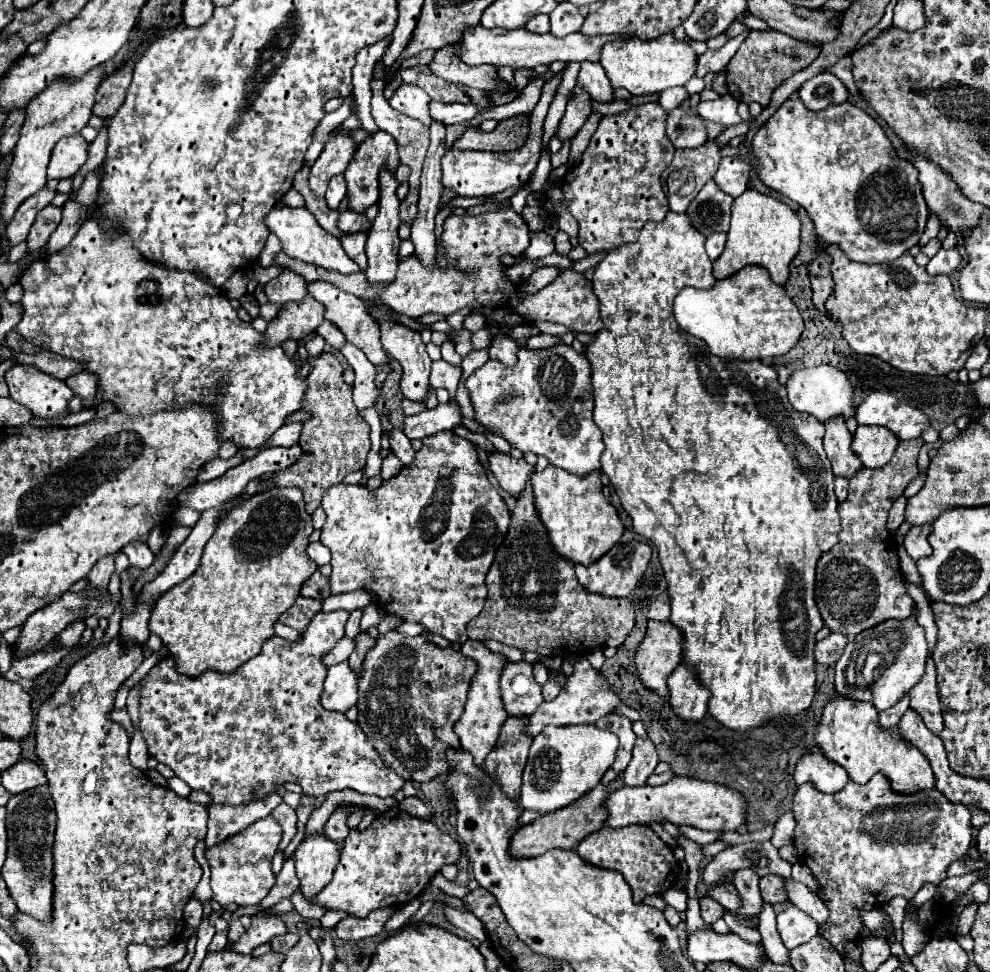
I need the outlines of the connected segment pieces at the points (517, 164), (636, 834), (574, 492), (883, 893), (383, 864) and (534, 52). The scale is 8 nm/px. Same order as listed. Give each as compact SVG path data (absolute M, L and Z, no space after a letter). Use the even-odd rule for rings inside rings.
M563 71L553 73L553 77L549 81L545 81L541 99L533 109L531 129L527 133L523 147L519 147L515 151L507 151L507 153L505 151L493 153L493 151L457 151L457 149L453 151L453 149L449 149L441 159L441 167L443 167L441 183L443 183L443 187L455 191L461 197L491 197L491 195L501 193L509 187L519 187L521 183L525 183L539 161L541 139L543 139L543 119L547 115L547 109L555 97L555 91L557 91L561 79L563 79Z
M605 825L603 829L587 835L579 843L577 853L591 865L623 873L625 881L633 889L635 903L641 903L647 895L663 895L679 881L679 861L673 857L671 847L645 825L629 825L619 829Z
M547 465L543 471L535 471L531 477L537 511L545 523L555 551L569 557L573 563L593 563L609 551L623 535L625 527L617 509L605 499L601 491L601 473L575 475L555 465Z
M875 773L865 785L849 781L837 793L821 793L813 783L805 783L793 797L793 815L797 821L793 843L799 851L799 861L809 865L813 871L821 885L821 897L831 911L829 923L821 927L819 933L829 939L839 953L841 935L857 939L857 931L861 927L857 907L875 909L897 895L913 899L927 881L939 885L945 879L947 867L959 861L971 843L971 815L963 803L951 803L945 795L941 795L941 799L931 799L929 791L909 795L897 793L889 787L889 779L883 773Z
M399 807L387 809L385 813L379 813L367 829L349 831L333 879L315 895L313 903L355 917L365 917L387 905L401 907L425 891L437 869L445 863L457 863L459 853L459 843L451 835L441 833L431 821L415 819Z
M481 25L471 27L469 31L465 31L461 45L463 51L459 53L461 59L467 65L481 65L481 63L491 63L491 65L507 65L507 67L537 67L537 65L551 65L553 61L563 61L563 63L571 63L571 61L599 61L599 51L601 45L615 41L615 39L625 39L621 35L583 35L583 33L573 33L567 37L557 39L555 35L547 33L547 35L537 35L531 33L527 29L517 29L517 31L501 31L501 29L483 29Z

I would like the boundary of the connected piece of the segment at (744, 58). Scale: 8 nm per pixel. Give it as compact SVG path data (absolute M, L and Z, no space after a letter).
M749 31L747 39L741 43L739 51L733 55L733 59L729 61L729 65L725 69L727 89L737 101L743 101L743 103L757 101L757 103L761 103L761 107L765 107L765 103L769 103L775 87L779 87L781 81L785 81L795 71L811 65L813 59L817 57L817 53L819 53L819 47L801 43L785 33Z

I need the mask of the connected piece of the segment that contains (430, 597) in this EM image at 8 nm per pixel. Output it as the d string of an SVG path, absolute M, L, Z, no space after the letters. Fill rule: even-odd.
M453 431L427 435L413 463L383 481L381 487L369 489L363 483L339 483L325 491L321 505L327 515L321 529L321 543L333 553L331 595L365 589L375 595L379 611L397 615L401 621L419 623L447 641L467 641L467 623L483 609L487 595L485 575L509 525L509 509L499 491L489 483L475 447L467 439Z

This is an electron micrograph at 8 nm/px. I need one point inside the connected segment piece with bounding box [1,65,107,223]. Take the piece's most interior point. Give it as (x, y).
(63, 108)

